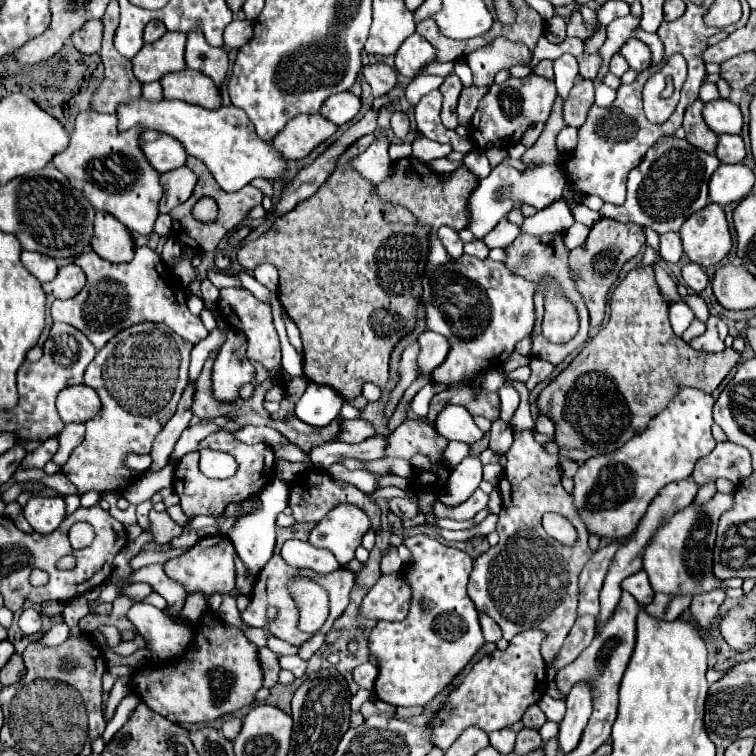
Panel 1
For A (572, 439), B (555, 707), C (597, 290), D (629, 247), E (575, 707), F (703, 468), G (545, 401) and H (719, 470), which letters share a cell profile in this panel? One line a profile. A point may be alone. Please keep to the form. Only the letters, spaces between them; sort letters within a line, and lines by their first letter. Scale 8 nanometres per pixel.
A G
B
C D
E
F H

